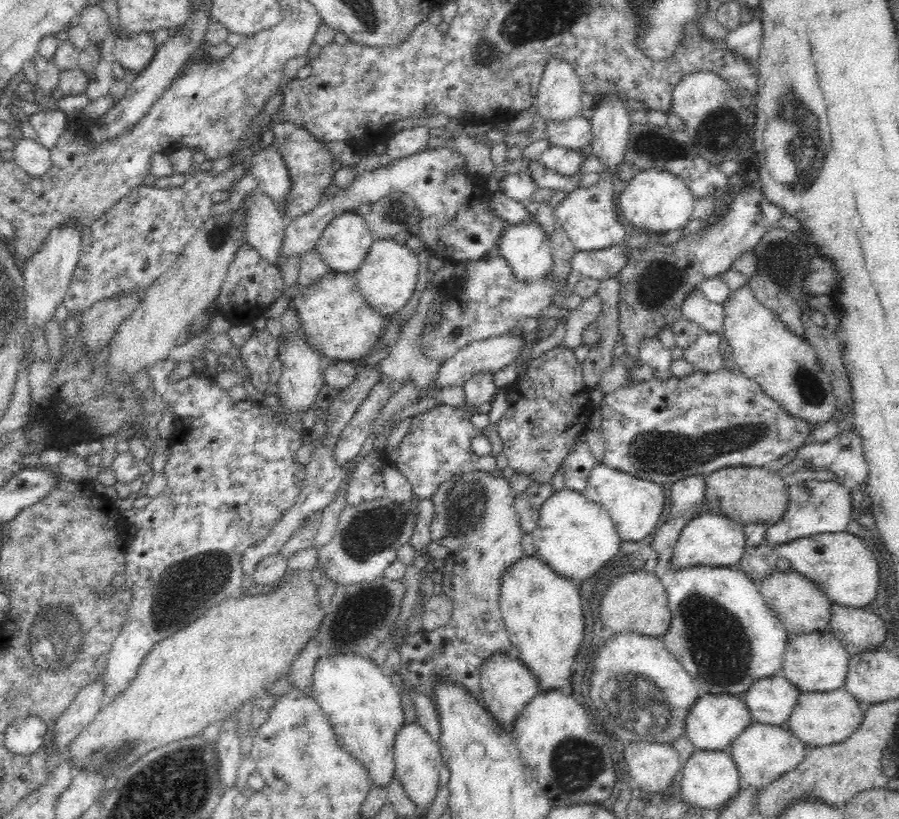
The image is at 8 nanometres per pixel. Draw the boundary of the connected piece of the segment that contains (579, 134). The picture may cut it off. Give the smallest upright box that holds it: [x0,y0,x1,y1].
[546,114,592,150]

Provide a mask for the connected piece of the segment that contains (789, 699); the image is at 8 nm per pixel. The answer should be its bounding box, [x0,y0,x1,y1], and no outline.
[741,674,800,726]

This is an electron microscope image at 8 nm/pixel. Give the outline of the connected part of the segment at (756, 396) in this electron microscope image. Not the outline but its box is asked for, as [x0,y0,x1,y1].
[598,366,816,485]

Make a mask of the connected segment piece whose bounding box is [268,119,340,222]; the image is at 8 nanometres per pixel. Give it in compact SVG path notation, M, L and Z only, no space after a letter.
M277 120L271 123L268 128L272 130L273 145L280 153L286 167L288 167L288 175L292 180L292 187L286 200L278 206L282 218L286 222L298 218L300 215L310 212L322 198L325 191L334 181L334 170L338 168L339 162L335 161L328 153L328 149L322 147L319 139L316 139L309 130L302 126L298 126L289 120Z

